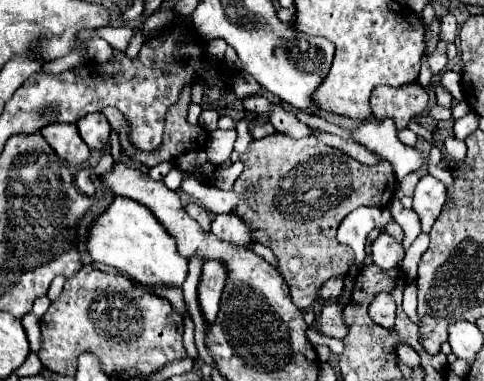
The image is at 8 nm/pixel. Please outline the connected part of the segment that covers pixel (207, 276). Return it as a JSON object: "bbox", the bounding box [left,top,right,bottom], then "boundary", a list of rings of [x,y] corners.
{"bbox":[199,260,227,326],"boundary":[[[209,260],[203,264],[203,274],[199,280],[199,308],[203,310],[203,316],[207,318],[207,326],[211,326],[219,312],[219,298],[225,286],[227,272],[221,262]]]}

